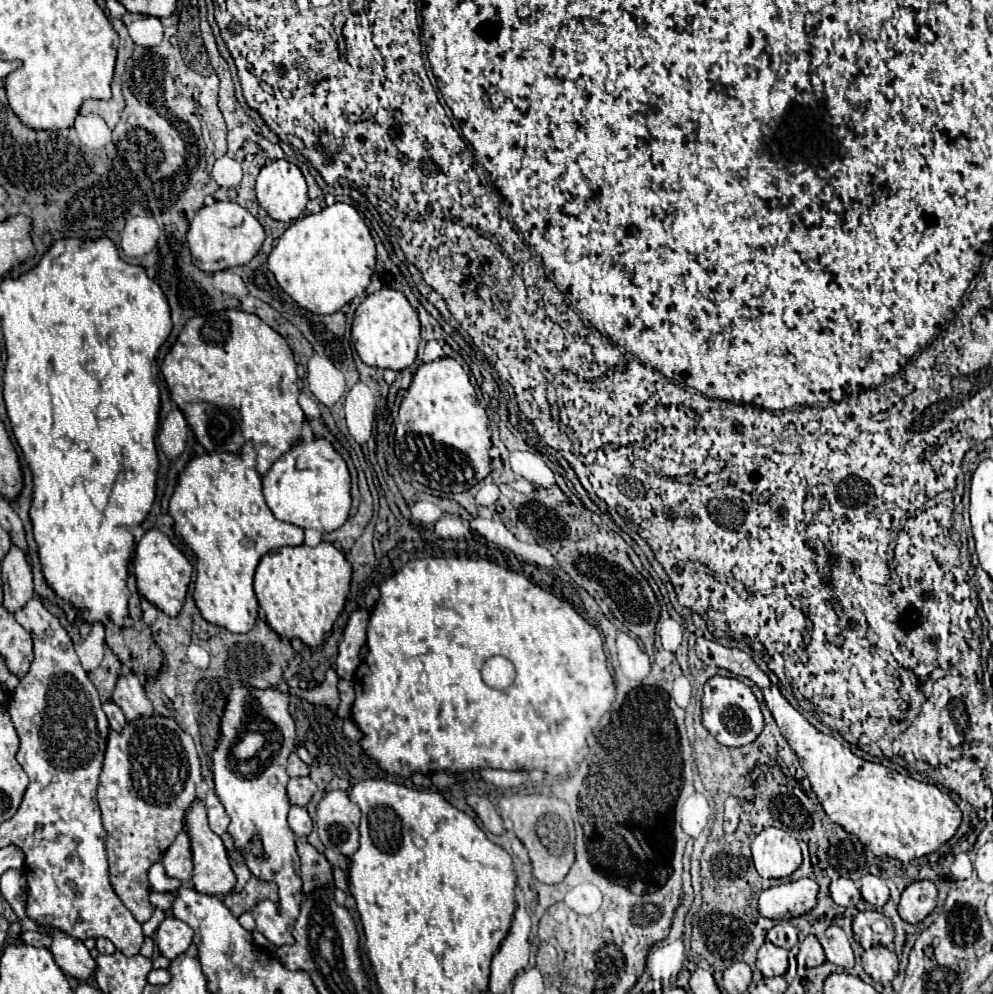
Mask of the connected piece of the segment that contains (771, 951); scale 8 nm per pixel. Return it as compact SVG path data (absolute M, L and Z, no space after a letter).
M765 941L757 953L757 969L763 977L785 975L787 971L787 951L775 947L771 941Z

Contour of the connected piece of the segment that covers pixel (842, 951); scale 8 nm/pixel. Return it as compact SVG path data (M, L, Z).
M837 925L829 927L825 933L819 935L819 941L825 949L825 955L827 955L827 961L843 967L843 969L851 969L853 967L853 949L851 949L851 943L845 935L845 931Z

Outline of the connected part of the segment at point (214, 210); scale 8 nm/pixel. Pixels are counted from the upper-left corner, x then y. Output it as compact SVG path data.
M215 201L213 205L203 207L187 231L191 259L195 259L195 267L207 273L217 273L249 263L261 249L263 239L265 231L261 223L245 207L233 201Z

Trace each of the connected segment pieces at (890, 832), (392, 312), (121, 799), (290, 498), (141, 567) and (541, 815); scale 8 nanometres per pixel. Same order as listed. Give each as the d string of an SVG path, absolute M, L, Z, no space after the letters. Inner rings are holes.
M699 637L697 657L705 665L727 669L737 677L747 677L757 687L761 687L765 703L773 719L777 721L781 735L797 753L799 763L807 773L827 817L833 823L841 825L847 833L855 835L869 851L873 851L875 855L899 859L901 863L909 863L911 859L937 851L957 833L961 825L961 809L947 793L943 793L935 785L915 781L909 775L901 775L895 769L887 769L879 763L869 763L853 755L849 747L843 747L831 735L817 731L797 709L789 705L781 691L771 685L769 677L757 667L751 655L743 653L741 649L723 647L717 641Z
M381 289L365 297L357 307L355 319L351 325L351 337L355 349L363 363L377 369L401 371L413 365L417 357L417 339L419 339L419 317L411 307L407 297L395 289Z
M153 715L139 717L127 723L121 733L111 731L105 751L105 761L99 779L97 803L103 815L103 827L107 831L107 859L109 859L109 881L113 891L123 901L123 905L133 913L139 923L145 923L153 915L153 905L149 901L149 879L147 873L153 863L163 859L163 853L173 843L177 833L183 829L187 807L197 799L195 787L201 781L201 765L193 739L169 717Z
M315 437L311 443L299 441L281 459L273 463L263 477L263 493L273 515L301 529L317 529L321 533L337 531L349 517L349 471L341 455L329 441Z
M149 529L137 543L133 567L135 567L139 595L143 595L149 603L157 605L165 615L177 617L177 613L183 607L185 593L187 593L187 587L191 583L191 573L193 573L193 567L187 561L187 557L169 541L165 533L161 533L159 529Z
M511 795L501 797L499 813L513 823L513 833L529 851L533 877L545 885L561 883L575 863L575 829L569 805L547 795Z

